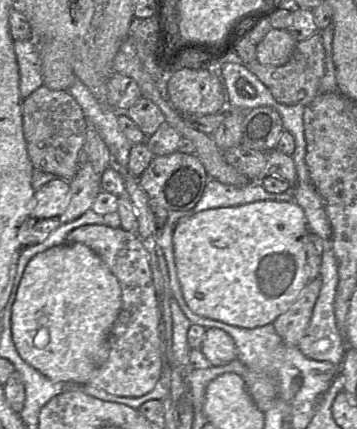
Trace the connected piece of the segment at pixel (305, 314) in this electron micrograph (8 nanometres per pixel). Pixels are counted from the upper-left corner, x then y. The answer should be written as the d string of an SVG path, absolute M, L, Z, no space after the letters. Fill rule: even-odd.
M320 277L310 280L291 307L273 322L275 331L287 346L298 346L310 322L320 288Z

